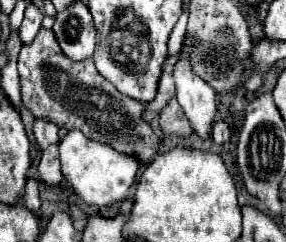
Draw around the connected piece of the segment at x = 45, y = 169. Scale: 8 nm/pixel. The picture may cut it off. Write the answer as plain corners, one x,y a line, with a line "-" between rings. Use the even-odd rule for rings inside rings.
49,146
47,150
43,150
41,162
39,162
39,176
41,176
41,184
45,188
55,188
61,184
63,174
61,174
57,146

